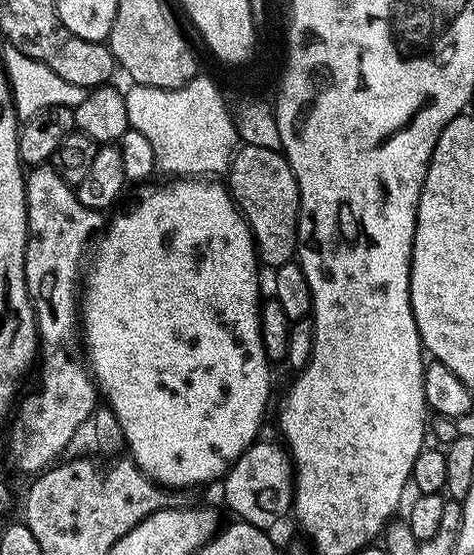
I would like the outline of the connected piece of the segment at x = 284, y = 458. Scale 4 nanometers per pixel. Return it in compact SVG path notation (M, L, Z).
M253 442L231 466L222 481L224 499L239 520L265 531L271 530L280 515L291 510L295 490L294 470L290 456L283 446Z

